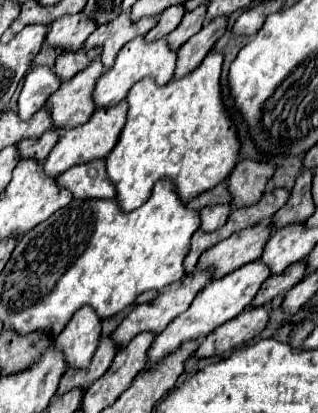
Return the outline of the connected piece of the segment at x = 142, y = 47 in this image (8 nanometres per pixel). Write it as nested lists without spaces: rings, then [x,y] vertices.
[[[137,36],[131,42],[127,42],[121,52],[115,58],[115,64],[111,70],[107,70],[97,86],[95,86],[95,104],[97,106],[115,106],[117,102],[121,102],[123,98],[127,98],[129,90],[133,84],[137,84],[139,80],[143,80],[145,76],[153,76],[157,84],[167,84],[173,78],[175,72],[175,60],[177,60],[177,52],[173,52],[167,44],[167,38],[159,38],[153,42],[147,42],[145,36]]]

